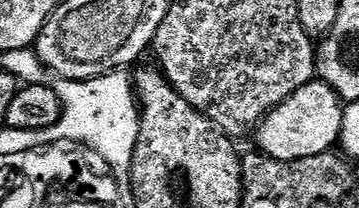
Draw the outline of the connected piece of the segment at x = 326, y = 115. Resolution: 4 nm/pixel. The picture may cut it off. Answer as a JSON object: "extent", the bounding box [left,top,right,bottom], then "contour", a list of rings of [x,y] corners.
{"extent":[254,80,343,162],"contour":[[[312,80],[266,114],[254,133],[259,145],[257,148],[265,156],[282,162],[329,152],[339,142],[343,108],[341,98],[334,89],[321,80]]]}

